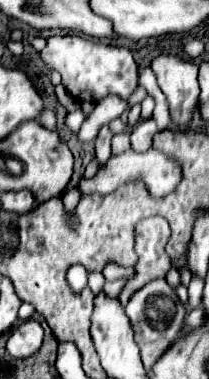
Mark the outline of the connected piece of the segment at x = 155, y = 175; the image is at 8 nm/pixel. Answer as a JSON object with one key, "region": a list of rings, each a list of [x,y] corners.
{"region":[[[129,149],[117,157],[111,157],[103,167],[99,167],[99,171],[91,179],[81,179],[79,189],[83,195],[87,195],[87,193],[111,193],[119,185],[133,181],[133,179],[141,179],[151,196],[159,198],[175,190],[181,181],[181,169],[175,161],[171,161],[167,155],[163,155],[157,149],[149,149],[145,153],[135,153],[133,149]]]}

